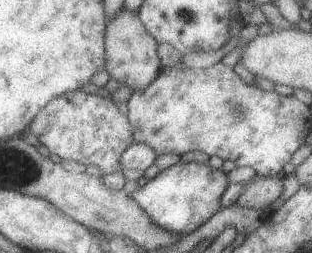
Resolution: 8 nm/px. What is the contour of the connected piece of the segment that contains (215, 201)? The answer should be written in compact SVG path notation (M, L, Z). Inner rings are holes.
M178 162L146 182L132 194L133 200L148 214L155 224L169 232L183 236L196 231L221 209L221 197L230 185L222 168L197 162Z

